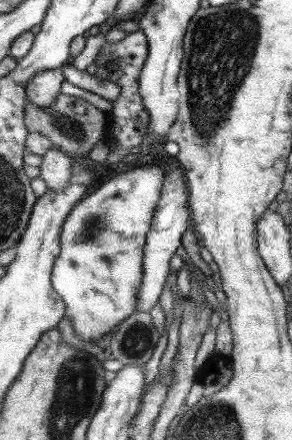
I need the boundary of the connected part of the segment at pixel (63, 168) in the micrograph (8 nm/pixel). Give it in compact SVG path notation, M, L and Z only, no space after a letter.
M53 148L42 156L39 166L40 177L47 183L48 190L52 192L66 188L73 175L75 160L61 149Z

